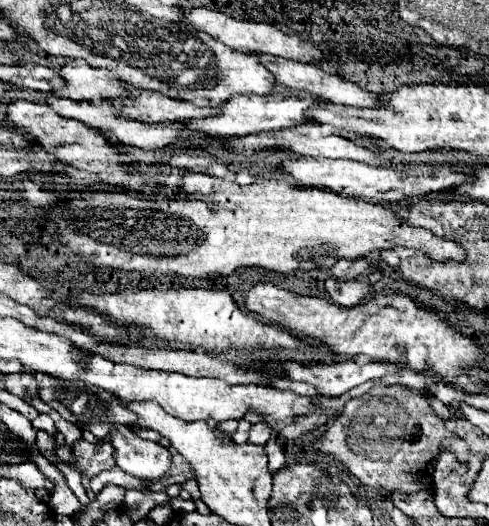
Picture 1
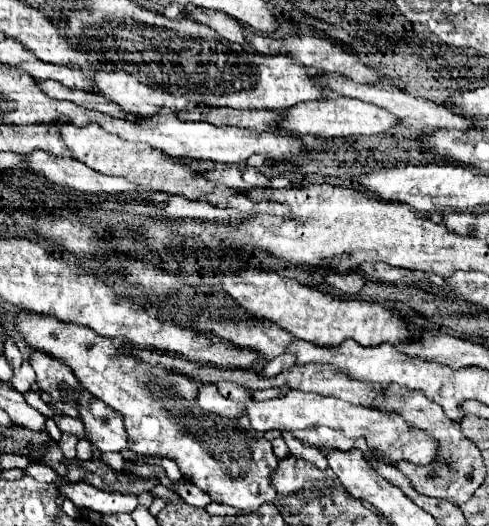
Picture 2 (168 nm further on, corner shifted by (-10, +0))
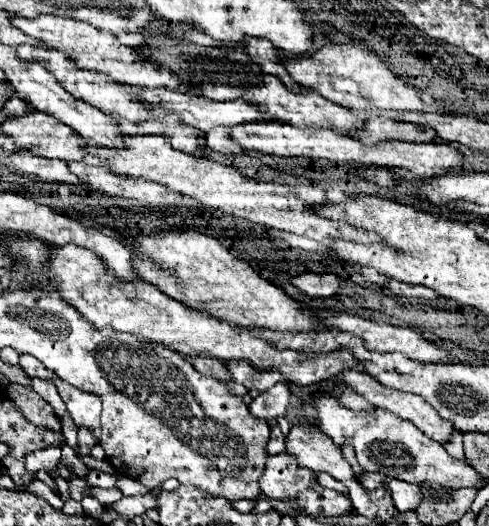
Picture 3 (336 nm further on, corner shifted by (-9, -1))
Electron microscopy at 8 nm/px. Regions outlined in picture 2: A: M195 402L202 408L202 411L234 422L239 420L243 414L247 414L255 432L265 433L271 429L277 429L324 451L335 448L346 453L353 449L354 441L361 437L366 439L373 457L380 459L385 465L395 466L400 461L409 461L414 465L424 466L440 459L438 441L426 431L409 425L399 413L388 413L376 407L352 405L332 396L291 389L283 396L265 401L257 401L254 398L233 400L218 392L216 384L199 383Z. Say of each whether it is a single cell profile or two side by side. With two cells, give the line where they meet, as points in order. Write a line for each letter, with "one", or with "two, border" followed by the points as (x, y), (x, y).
A: one

